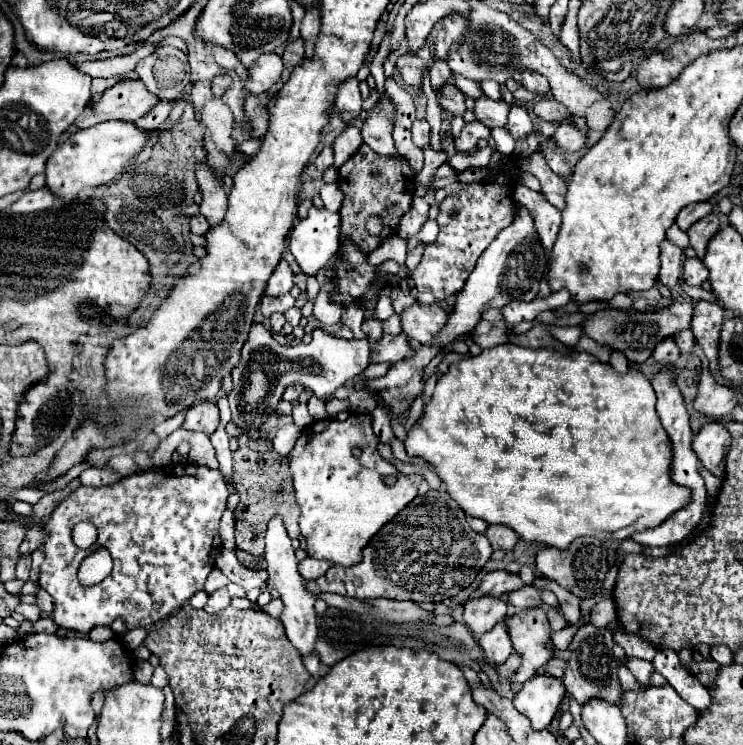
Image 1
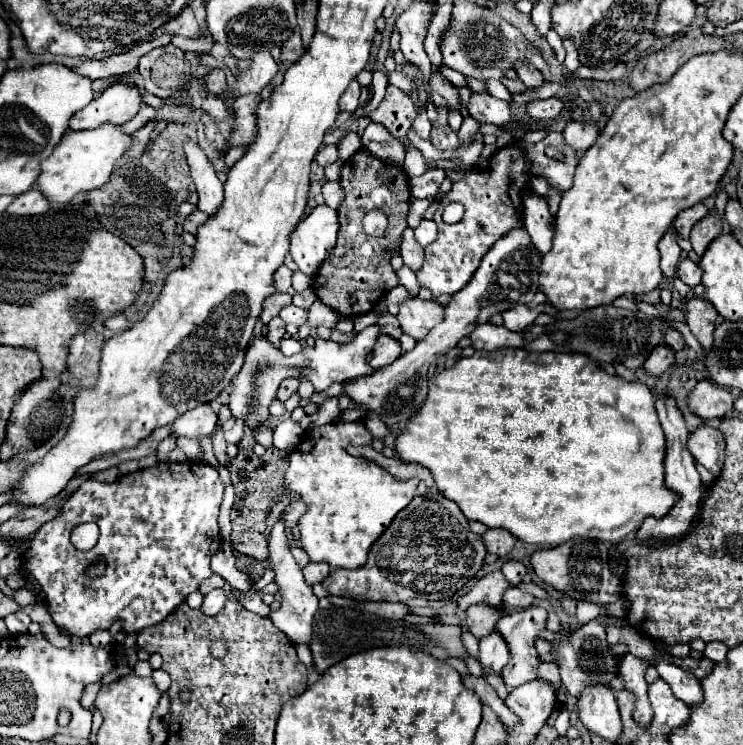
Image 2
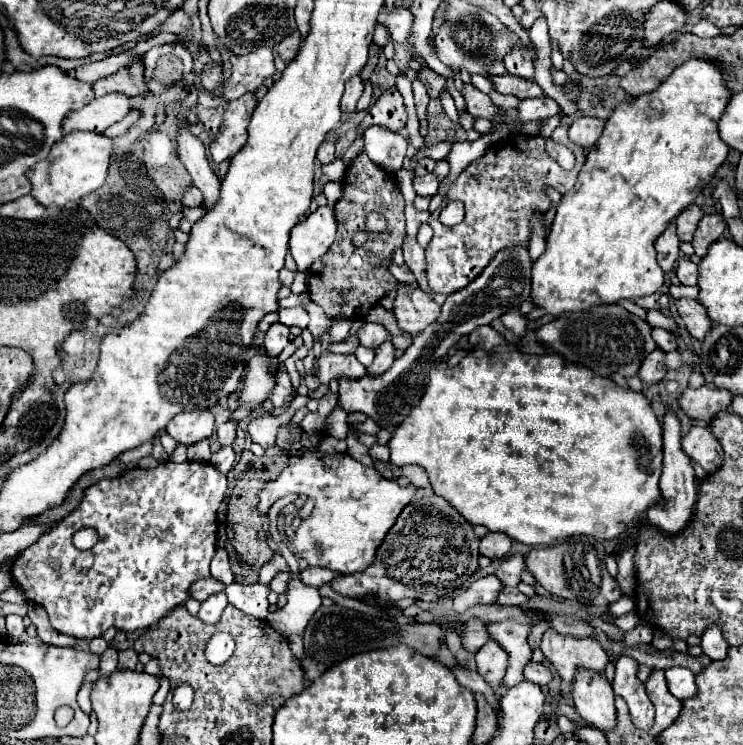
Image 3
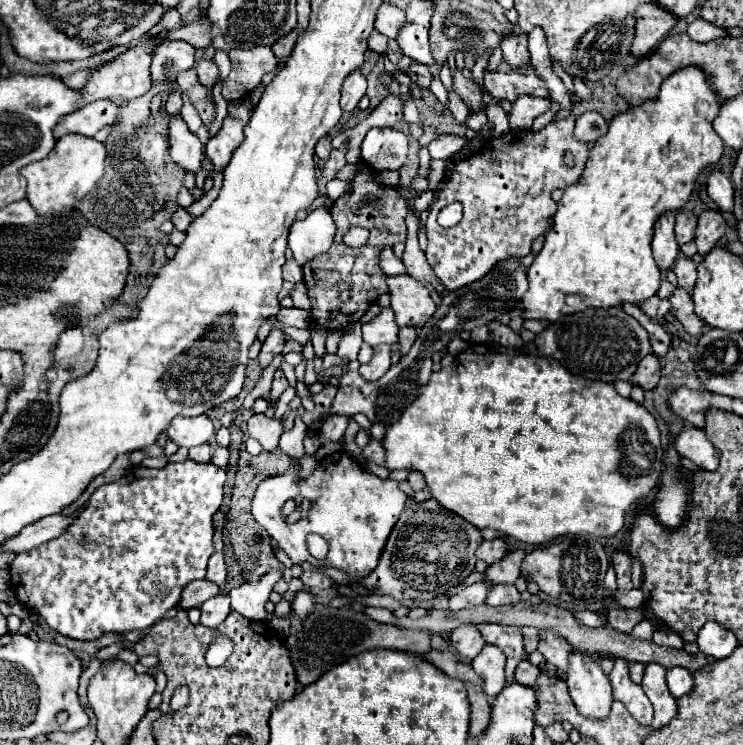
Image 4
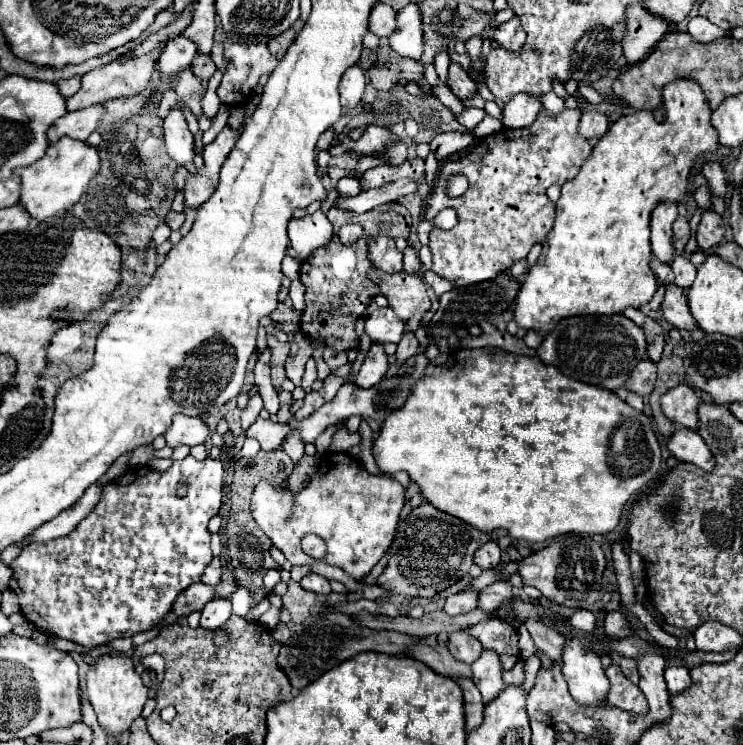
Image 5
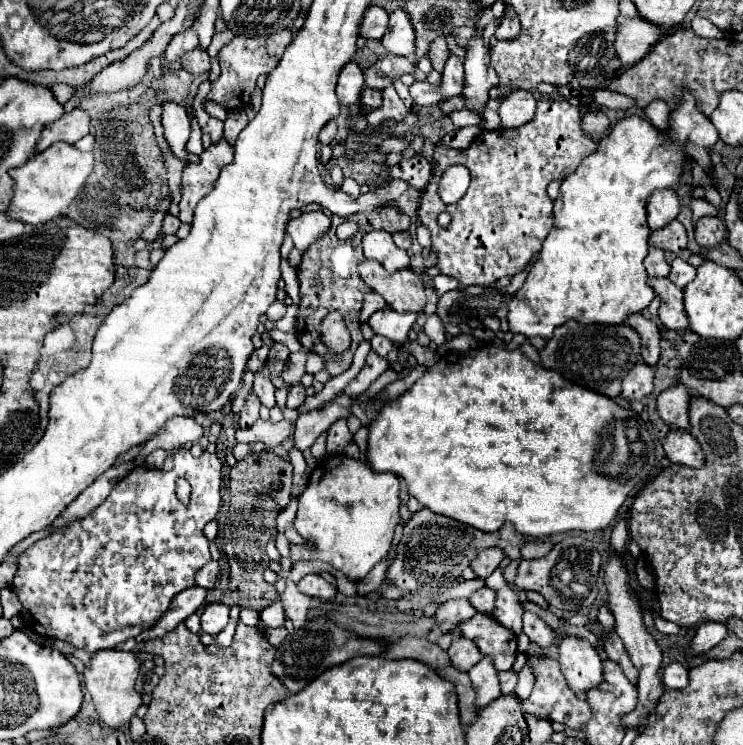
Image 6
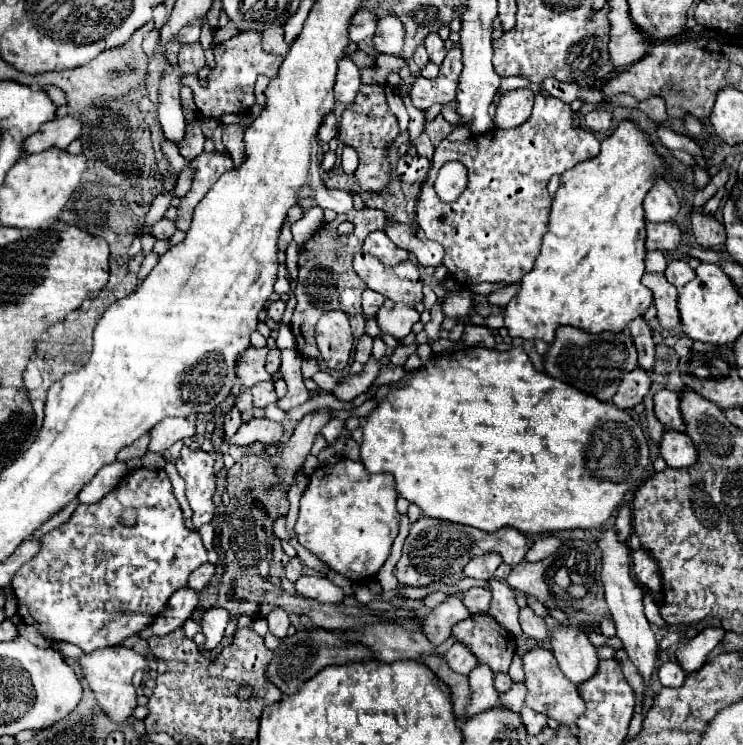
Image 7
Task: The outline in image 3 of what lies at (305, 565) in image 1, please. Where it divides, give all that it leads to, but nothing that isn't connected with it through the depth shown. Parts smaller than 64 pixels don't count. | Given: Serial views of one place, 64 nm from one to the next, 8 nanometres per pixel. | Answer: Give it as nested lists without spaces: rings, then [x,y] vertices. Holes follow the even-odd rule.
[[[306,568],[300,572],[300,580],[304,580],[304,584],[314,586],[314,588],[330,584],[334,578],[336,578],[336,572],[324,570],[324,568]]]

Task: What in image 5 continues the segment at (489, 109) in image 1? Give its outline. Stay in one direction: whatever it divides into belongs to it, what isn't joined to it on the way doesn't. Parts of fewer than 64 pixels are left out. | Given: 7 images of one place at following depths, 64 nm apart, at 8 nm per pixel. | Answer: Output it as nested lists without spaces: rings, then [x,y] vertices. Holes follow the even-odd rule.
[[[450,62],[450,68],[448,68],[448,88],[460,100],[470,98],[470,96],[476,94],[476,86],[470,80],[468,72],[460,64],[456,64],[456,62]]]

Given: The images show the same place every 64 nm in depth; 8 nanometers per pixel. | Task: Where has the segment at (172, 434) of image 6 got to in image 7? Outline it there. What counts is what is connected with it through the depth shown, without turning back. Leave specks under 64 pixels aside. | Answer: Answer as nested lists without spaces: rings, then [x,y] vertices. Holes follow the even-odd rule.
[[[186,418],[162,420],[150,432],[150,446],[148,446],[148,450],[164,454],[174,442],[184,440],[184,438],[192,438],[194,430],[196,430],[194,424],[190,420],[186,420]]]

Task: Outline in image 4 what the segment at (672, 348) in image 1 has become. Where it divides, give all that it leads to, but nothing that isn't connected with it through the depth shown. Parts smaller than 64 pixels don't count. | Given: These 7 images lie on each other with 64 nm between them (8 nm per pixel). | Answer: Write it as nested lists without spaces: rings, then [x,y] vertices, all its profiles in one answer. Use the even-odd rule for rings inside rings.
[[[648,354],[644,360],[640,360],[636,374],[632,376],[632,384],[640,386],[642,390],[652,390],[660,380],[660,360],[654,354]]]

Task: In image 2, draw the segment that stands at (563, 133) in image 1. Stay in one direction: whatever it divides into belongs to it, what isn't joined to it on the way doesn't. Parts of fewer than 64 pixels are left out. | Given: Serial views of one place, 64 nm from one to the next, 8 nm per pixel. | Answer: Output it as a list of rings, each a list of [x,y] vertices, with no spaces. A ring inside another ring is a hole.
[[[582,120],[582,122],[570,122],[566,128],[564,128],[564,140],[568,146],[572,146],[576,152],[586,152],[598,138],[600,134],[600,126],[596,122],[588,122],[588,120]]]

